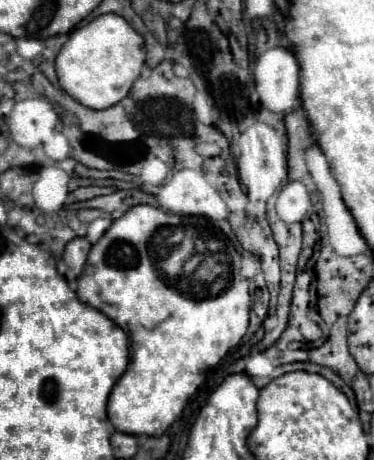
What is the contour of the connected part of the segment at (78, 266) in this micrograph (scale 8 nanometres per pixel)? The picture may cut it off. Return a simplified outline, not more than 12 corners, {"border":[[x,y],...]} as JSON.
{"border":[[74,238],[66,244],[66,278],[80,276],[90,242]]}

